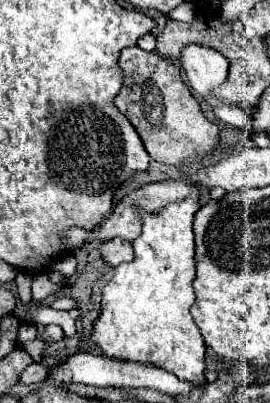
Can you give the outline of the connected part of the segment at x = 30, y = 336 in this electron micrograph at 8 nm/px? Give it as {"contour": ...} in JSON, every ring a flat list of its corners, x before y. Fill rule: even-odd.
{"contour":[[22,324,19,328,16,345,17,347,21,347,27,341,32,341,37,336,37,327,34,325]]}

